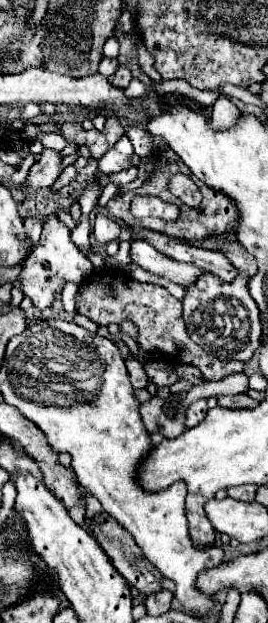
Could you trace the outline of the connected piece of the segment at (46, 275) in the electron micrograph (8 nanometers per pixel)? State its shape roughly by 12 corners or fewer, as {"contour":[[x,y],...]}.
{"contour":[[46,216],[16,282],[40,310],[66,282],[84,282],[90,260],[70,230]]}

